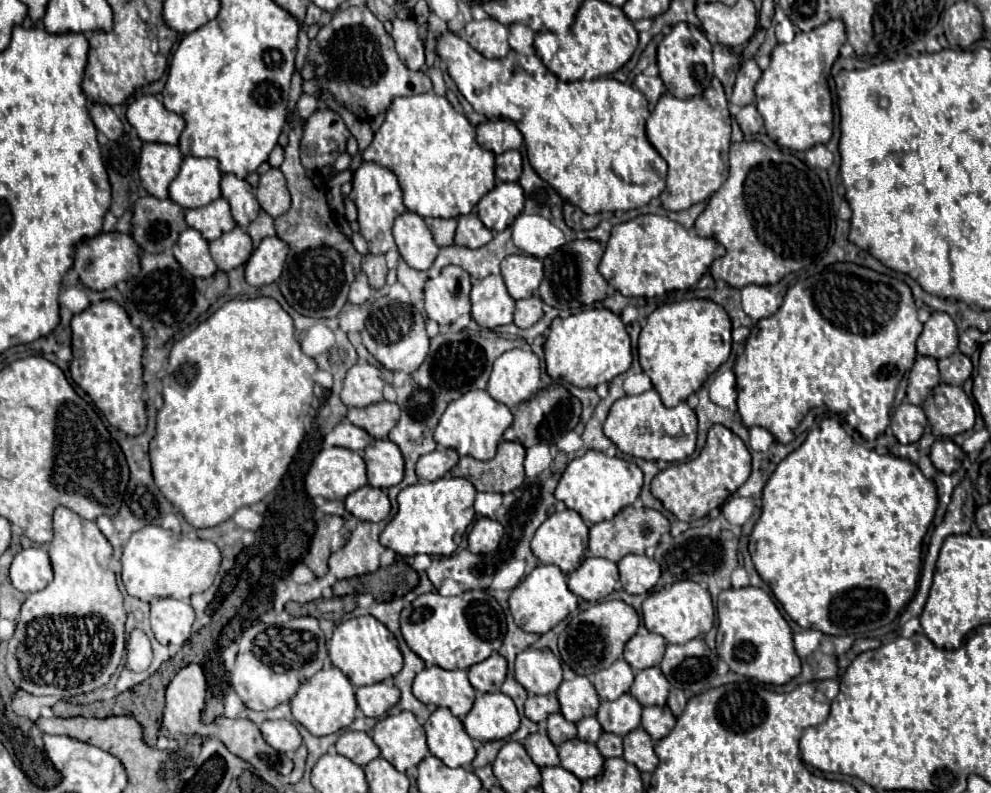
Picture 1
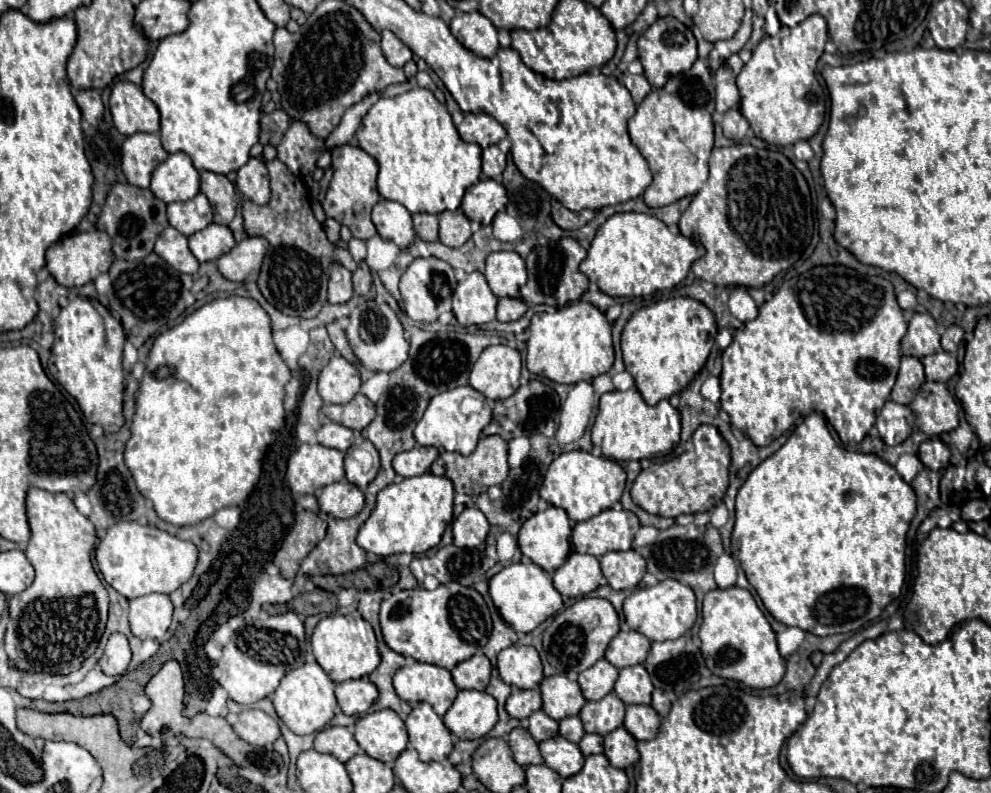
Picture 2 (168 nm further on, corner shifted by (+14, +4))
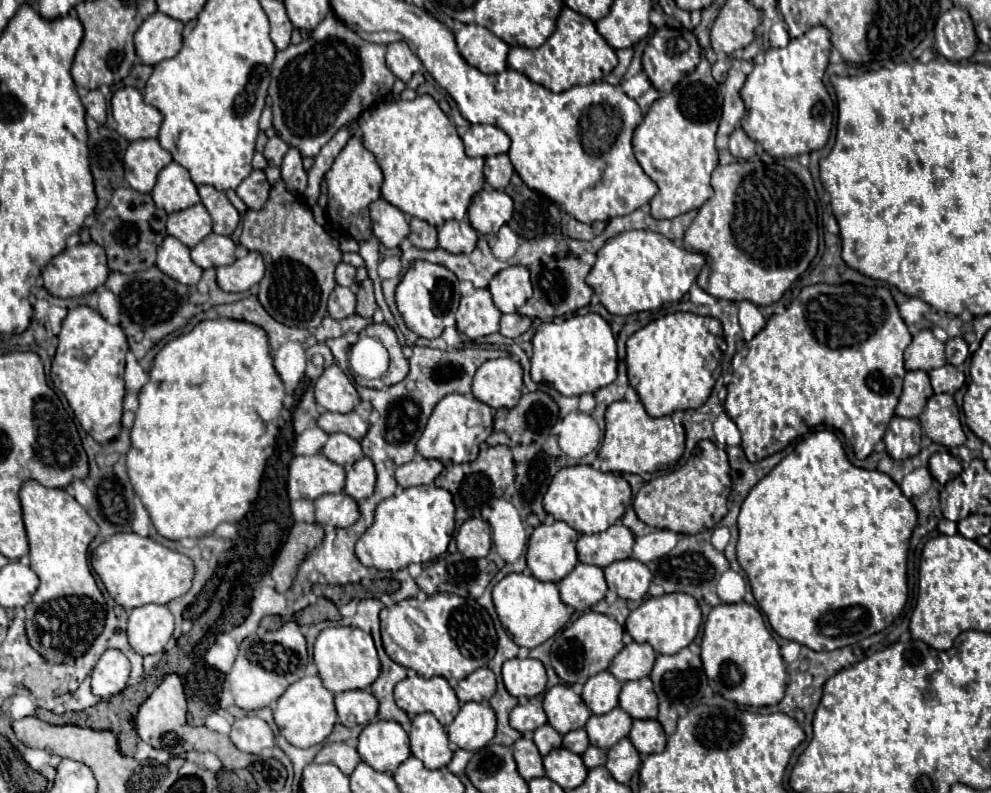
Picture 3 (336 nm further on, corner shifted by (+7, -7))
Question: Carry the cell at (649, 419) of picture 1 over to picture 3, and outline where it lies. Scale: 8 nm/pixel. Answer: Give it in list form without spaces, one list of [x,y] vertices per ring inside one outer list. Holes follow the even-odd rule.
[[[618,400],[612,402],[606,410],[606,432],[602,440],[602,448],[598,452],[600,470],[602,472],[628,472],[628,474],[644,474],[656,472],[658,466],[676,464],[685,449],[685,430],[683,426],[672,422],[670,416],[652,418],[644,410],[642,402]]]

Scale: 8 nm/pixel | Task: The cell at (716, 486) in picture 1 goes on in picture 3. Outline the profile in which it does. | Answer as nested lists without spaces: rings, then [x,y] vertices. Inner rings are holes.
[[[702,440],[682,468],[654,478],[640,488],[634,500],[634,510],[636,516],[648,526],[678,534],[700,534],[714,528],[726,516],[730,488],[732,480],[726,452],[716,448],[710,440]]]

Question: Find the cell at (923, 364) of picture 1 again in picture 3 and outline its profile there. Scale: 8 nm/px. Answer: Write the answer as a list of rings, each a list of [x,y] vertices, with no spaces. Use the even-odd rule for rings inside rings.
[[[914,370],[906,372],[904,376],[904,392],[900,396],[900,402],[896,406],[896,414],[902,418],[916,418],[924,410],[928,398],[932,396],[930,378],[926,372]]]

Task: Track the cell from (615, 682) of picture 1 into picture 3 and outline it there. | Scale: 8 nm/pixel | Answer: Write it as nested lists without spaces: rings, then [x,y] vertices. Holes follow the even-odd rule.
[[[606,670],[606,672],[592,676],[584,684],[582,698],[584,698],[586,706],[590,708],[590,712],[600,716],[618,706],[620,690],[622,690],[622,682],[612,678],[612,674],[608,674],[608,670]]]

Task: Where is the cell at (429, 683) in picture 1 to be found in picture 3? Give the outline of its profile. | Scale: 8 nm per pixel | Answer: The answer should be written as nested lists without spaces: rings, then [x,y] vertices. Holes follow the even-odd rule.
[[[408,676],[394,688],[396,704],[410,716],[420,712],[430,712],[442,726],[448,726],[460,710],[460,702],[452,686],[436,676],[436,678],[420,678]]]

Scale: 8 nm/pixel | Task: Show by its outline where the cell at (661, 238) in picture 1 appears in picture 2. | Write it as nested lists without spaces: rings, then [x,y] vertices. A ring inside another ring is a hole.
[[[617,213],[609,217],[599,229],[595,239],[591,241],[587,251],[587,257],[581,263],[581,271],[599,285],[599,289],[611,297],[639,297],[649,295],[653,291],[671,289],[677,283],[681,283],[693,261],[705,255],[705,247],[693,239],[687,239],[683,235],[673,235],[663,221],[659,221],[653,215],[647,213]]]

